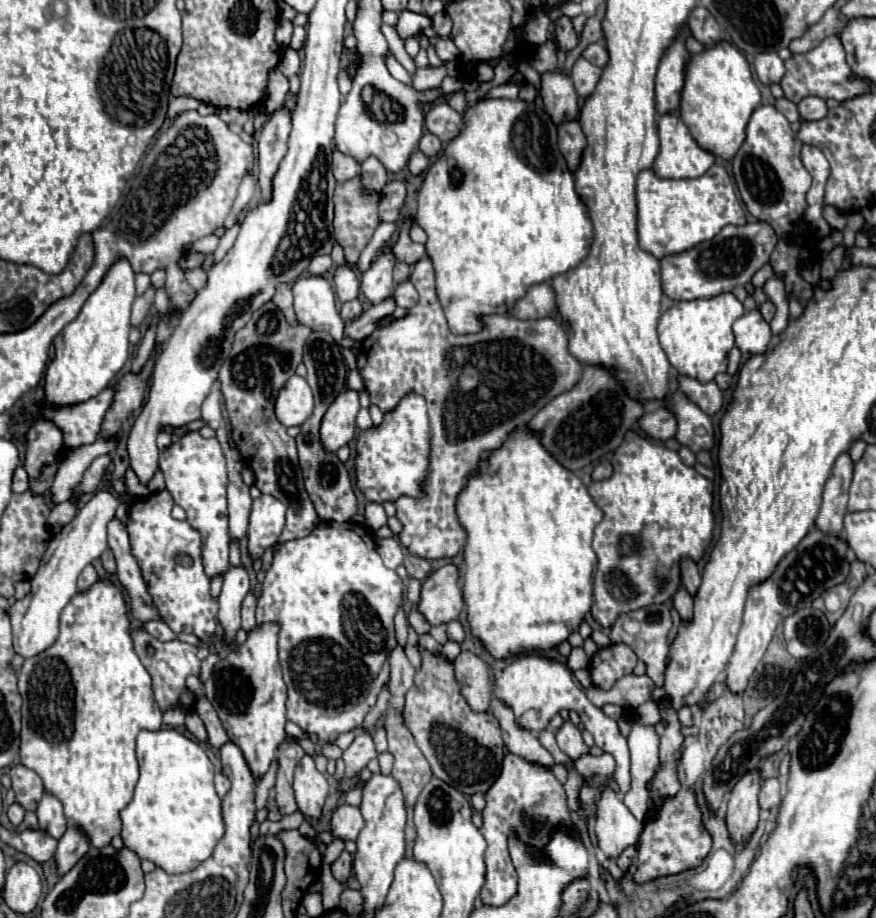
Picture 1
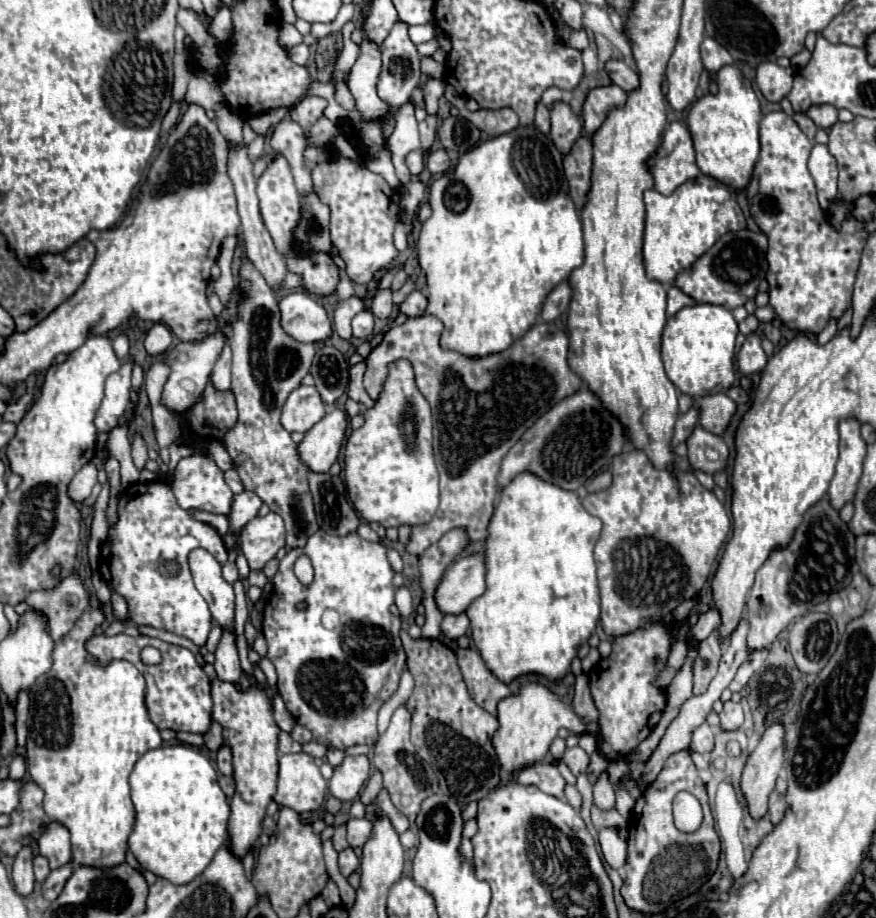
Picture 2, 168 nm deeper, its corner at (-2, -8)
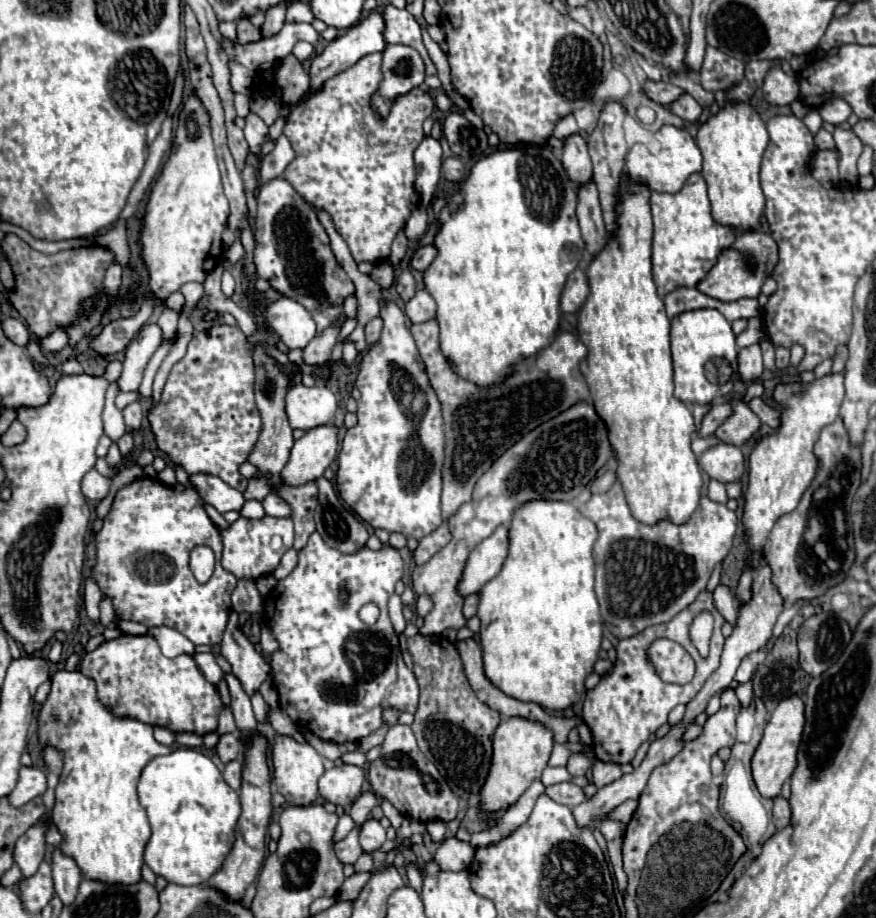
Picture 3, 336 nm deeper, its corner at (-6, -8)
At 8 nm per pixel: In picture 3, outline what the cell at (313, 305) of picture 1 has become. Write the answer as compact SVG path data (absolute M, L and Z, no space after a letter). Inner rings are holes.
M280 297L266 305L264 317L268 327L288 349L304 349L316 335L316 323L312 315L296 301Z

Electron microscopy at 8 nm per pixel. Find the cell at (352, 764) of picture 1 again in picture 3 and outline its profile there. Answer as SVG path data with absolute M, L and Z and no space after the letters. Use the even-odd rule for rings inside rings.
M340 765L328 769L318 781L318 793L334 805L348 807L362 793L364 771L354 765Z

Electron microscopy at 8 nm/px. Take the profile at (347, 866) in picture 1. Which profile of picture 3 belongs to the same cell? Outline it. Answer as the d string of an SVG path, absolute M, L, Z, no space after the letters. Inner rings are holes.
M354 827L344 839L336 841L334 843L334 851L336 851L336 857L342 861L342 863L356 863L356 859L360 857L362 853L362 847L358 843L358 835L360 835L360 827Z

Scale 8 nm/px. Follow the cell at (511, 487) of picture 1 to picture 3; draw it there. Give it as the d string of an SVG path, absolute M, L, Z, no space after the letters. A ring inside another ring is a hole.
M528 501L524 503L512 519L510 525L510 549L508 557L504 561L502 571L490 579L482 591L480 591L480 605L478 605L478 617L482 621L480 627L480 645L484 651L484 675L490 679L492 685L496 685L504 695L512 695L514 699L520 701L532 701L540 703L544 709L550 711L564 711L572 707L576 701L580 701L580 695L584 691L584 679L594 671L594 663L598 661L598 651L602 643L602 619L600 619L600 609L594 593L594 559L592 559L592 545L596 541L596 525L586 519L572 503L566 501Z

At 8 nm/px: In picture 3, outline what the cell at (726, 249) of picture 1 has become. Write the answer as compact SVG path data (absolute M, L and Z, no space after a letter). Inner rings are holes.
M744 231L736 237L736 241L720 255L718 263L712 267L708 277L698 283L698 291L720 299L720 301L736 301L742 297L758 297L762 283L772 275L778 263L778 245L768 233L760 231Z

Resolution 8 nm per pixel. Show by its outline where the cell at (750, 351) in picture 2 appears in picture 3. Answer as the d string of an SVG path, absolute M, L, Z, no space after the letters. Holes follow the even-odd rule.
M750 345L750 347L738 351L738 375L744 383L758 379L762 375L762 371L764 371L762 351L758 345Z

